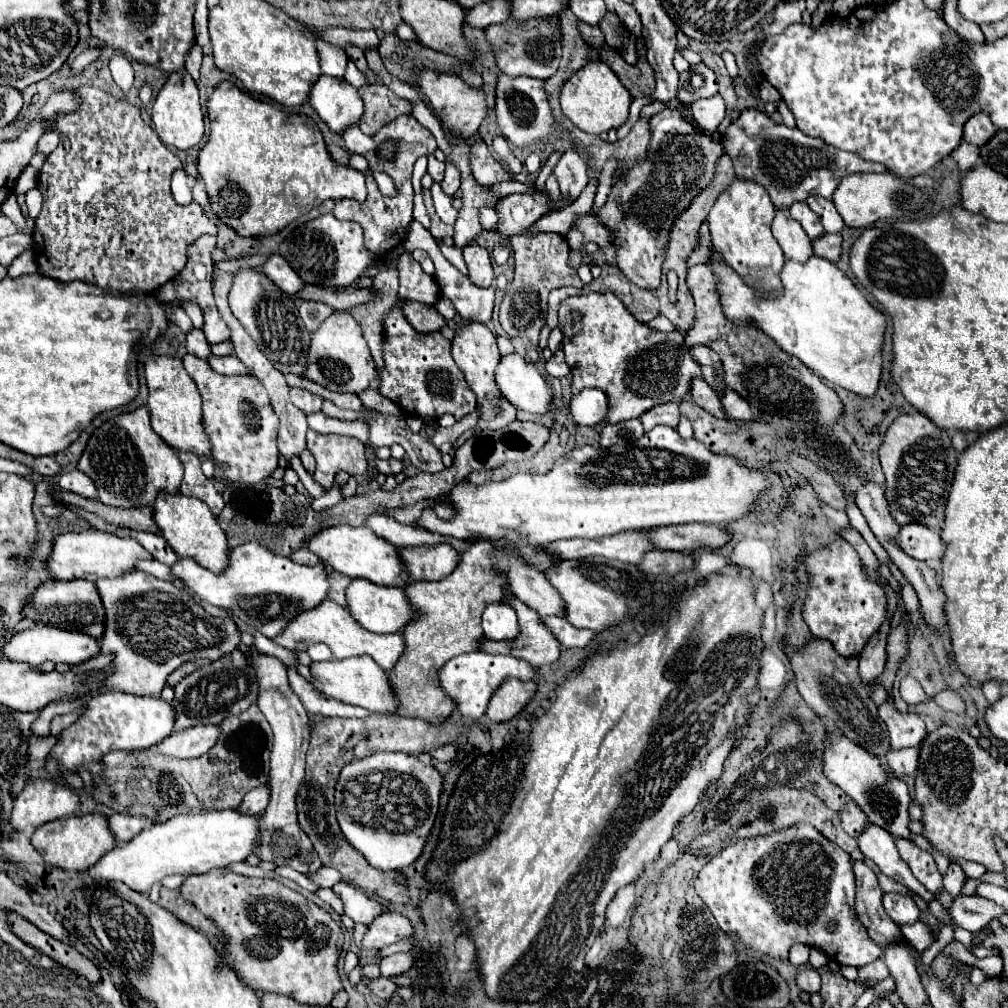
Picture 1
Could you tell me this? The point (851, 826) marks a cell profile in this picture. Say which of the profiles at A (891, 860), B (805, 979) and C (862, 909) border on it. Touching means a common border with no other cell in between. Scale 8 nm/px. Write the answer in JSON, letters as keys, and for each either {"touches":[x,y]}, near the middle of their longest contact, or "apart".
{"A":{"touches":[863,830]},"B":"apart","C":"apart"}

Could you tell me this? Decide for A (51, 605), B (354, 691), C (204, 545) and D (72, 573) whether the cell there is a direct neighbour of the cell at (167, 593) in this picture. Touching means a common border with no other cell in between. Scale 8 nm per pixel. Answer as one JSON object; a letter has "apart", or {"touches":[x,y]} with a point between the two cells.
{"A":{"touches":[103,609]},"B":"apart","C":"apart","D":{"touches":[115,576]}}

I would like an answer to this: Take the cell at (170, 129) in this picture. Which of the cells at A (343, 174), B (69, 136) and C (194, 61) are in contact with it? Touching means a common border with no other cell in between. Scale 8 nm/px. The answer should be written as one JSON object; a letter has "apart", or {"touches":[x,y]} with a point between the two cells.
{"A":{"touches":[203,138]},"B":{"touches":[161,140]},"C":{"touches":[190,75]}}

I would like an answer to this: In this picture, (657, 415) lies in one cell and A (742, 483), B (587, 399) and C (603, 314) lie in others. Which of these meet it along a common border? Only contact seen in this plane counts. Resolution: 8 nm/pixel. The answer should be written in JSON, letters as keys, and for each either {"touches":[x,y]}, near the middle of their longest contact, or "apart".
{"A":{"touches":[661,424]},"B":"apart","C":{"touches":[656,405]}}

